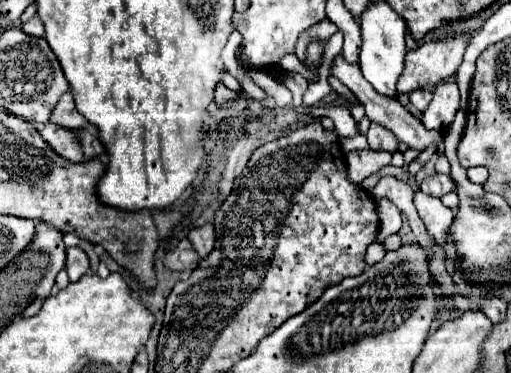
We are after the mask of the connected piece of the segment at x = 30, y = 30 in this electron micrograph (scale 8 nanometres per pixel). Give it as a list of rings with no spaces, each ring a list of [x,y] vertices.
[[[34,17],[34,19],[26,21],[26,23],[22,25],[22,29],[24,29],[24,33],[28,33],[28,35],[34,35],[34,37],[44,37],[44,25],[42,25],[40,17]]]

